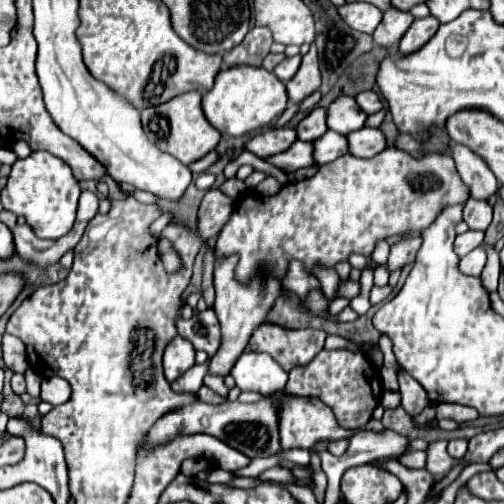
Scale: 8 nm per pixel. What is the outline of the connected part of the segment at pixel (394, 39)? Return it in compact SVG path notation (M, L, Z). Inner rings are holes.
M389 7L383 13L381 23L377 25L377 31L373 33L375 43L383 45L383 47L391 47L395 43L399 43L399 39L403 37L403 33L409 29L409 25L413 23L413 15L405 13L401 9Z

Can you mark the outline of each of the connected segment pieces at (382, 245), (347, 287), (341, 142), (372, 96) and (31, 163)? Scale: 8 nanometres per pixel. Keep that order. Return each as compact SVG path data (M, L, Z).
M377 241L375 249L371 253L371 259L375 263L383 263L383 261L387 261L387 257L389 257L389 243L387 241Z
M343 279L339 289L337 289L337 295L335 297L345 297L345 299L353 299L361 293L361 283L359 281L353 281L353 279Z
M327 131L323 137L313 141L313 159L317 165L331 163L333 159L347 153L349 153L349 147L345 145L345 137L337 135L335 131Z
M361 91L359 95L355 95L355 101L367 115L373 115L373 113L381 111L381 107L383 107L379 95L373 91Z
M33 151L27 159L19 159L13 165L7 185L1 191L1 201L7 211L23 215L37 237L59 239L67 235L73 227L79 195L79 181L73 177L71 167L63 159L49 155L45 151Z

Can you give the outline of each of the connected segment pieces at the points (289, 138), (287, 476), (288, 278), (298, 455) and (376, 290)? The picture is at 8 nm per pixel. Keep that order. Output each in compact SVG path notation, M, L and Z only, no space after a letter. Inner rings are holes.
M281 127L281 129L271 129L271 131L263 131L255 137L251 137L245 143L245 149L251 151L257 157L269 157L269 155L277 155L281 151L285 151L293 141L297 139L295 131L289 127Z
M273 467L273 469L267 469L265 473L259 475L261 481L279 481L279 483L289 483L289 481L295 481L295 477L289 473L289 469L283 469L283 467Z
M293 259L289 265L291 267L287 269L287 275L285 275L285 287L291 293L295 293L299 297L305 297L311 289L317 289L319 287L319 281L305 271L305 267L303 267L301 261L295 261Z
M283 451L283 455L281 455L283 459L289 459L289 461L293 461L293 463L297 463L297 465L309 465L309 457L311 457L311 453L309 451Z
M373 285L371 291L369 291L369 301L371 301L371 305L377 305L377 303L385 301L385 299L391 295L391 291L393 291L391 285L385 285L385 287L377 287L377 285Z

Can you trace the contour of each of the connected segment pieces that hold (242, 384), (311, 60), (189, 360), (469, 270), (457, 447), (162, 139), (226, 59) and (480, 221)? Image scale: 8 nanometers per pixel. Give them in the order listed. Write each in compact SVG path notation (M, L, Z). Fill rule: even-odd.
M243 353L231 369L231 375L241 391L255 391L261 395L281 391L287 383L287 371L265 353Z
M311 45L309 53L303 55L303 63L295 77L287 83L287 95L293 103L301 103L305 97L309 97L313 91L317 91L321 85L321 71L317 63L317 47Z
M181 335L171 339L169 345L165 347L165 353L163 353L163 369L165 369L167 381L169 383L175 381L179 375L183 375L193 365L195 365L193 345L187 339L183 339Z
M477 247L477 249L473 249L469 255L461 257L459 267L461 267L461 271L465 271L467 275L481 275L481 271L483 271L483 267L485 267L485 261L487 261L485 249L483 249L483 247Z
M465 439L449 441L447 453L449 453L453 459L463 459L463 457L465 457L465 453L467 453L467 441L465 441Z
M187 91L177 95L175 99L169 99L167 103L153 105L141 111L141 121L147 137L165 153L179 159L183 165L189 165L209 151L213 151L221 139L221 133L205 119L201 111L201 93L199 91Z
M255 27L251 29L245 39L227 51L223 55L223 65L225 67L235 67L235 65L255 65L259 67L265 55L269 53L269 47L273 45L273 39L269 35L267 27Z
M469 197L463 207L463 221L469 225L469 229L485 231L491 223L491 215L493 215L493 207L481 199Z

